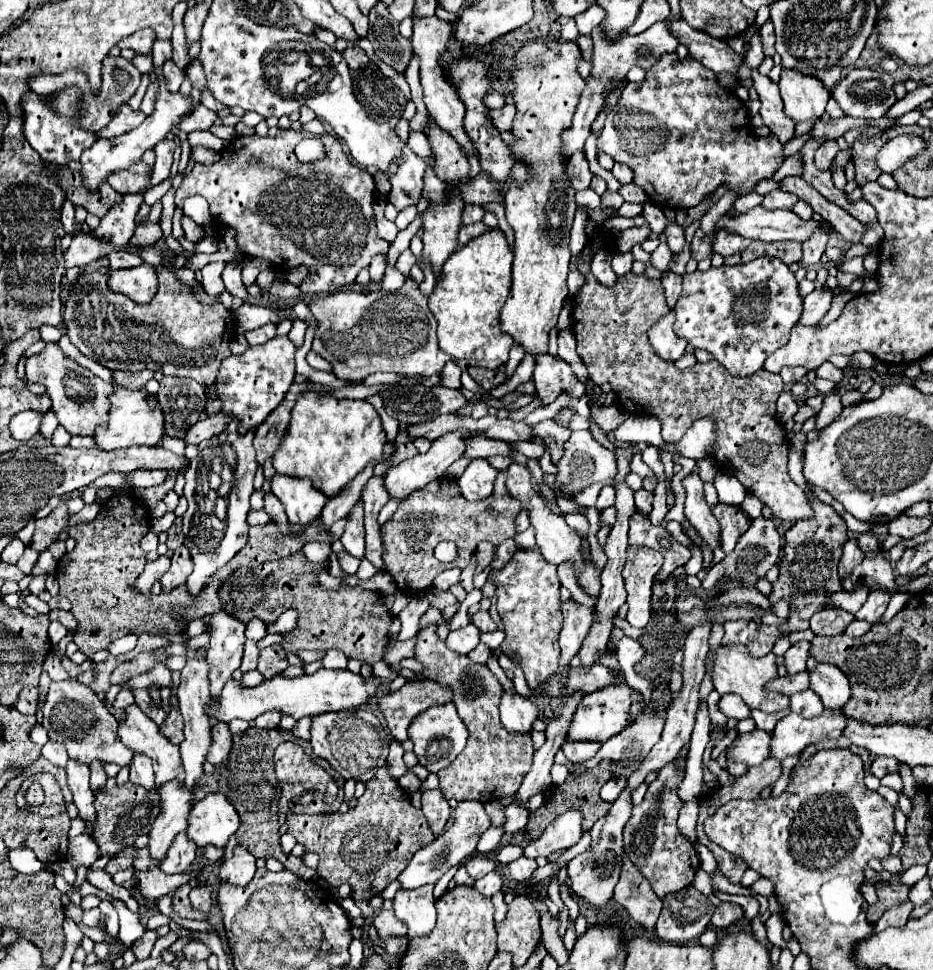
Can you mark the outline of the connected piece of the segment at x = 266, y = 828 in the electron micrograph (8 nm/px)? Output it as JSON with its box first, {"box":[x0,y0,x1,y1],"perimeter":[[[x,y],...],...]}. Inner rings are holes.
{"box":[194,727,318,881],"perimeter":[[[250,727],[248,731],[234,735],[234,747],[232,753],[228,757],[228,763],[220,765],[216,769],[214,775],[204,775],[198,783],[194,801],[202,799],[204,793],[212,793],[212,791],[220,791],[224,793],[230,803],[236,807],[238,815],[240,815],[240,845],[246,847],[256,859],[268,859],[274,857],[278,861],[284,863],[286,869],[294,871],[298,877],[312,881],[314,877],[318,877],[316,869],[306,867],[300,859],[282,853],[280,849],[280,835],[278,835],[278,811],[276,811],[276,803],[278,803],[278,787],[276,787],[276,777],[274,777],[274,769],[272,769],[272,757],[276,747],[286,741],[284,737],[280,737],[280,729],[258,729],[258,727]]]}

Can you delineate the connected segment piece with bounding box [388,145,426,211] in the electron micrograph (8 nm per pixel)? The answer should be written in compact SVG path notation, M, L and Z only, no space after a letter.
M404 145L404 161L398 167L398 173L390 177L392 191L388 195L388 201L402 211L408 205L418 203L420 191L422 191L422 177L424 177L426 163L420 159L408 145Z

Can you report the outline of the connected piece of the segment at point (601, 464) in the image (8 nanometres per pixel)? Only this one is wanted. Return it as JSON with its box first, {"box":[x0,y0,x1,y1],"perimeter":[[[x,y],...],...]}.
{"box":[556,431,618,499],"perimeter":[[[572,431],[556,467],[556,483],[564,499],[574,499],[574,493],[570,493],[570,479],[586,479],[588,485],[594,485],[612,481],[618,475],[616,455],[600,445],[590,431]]]}

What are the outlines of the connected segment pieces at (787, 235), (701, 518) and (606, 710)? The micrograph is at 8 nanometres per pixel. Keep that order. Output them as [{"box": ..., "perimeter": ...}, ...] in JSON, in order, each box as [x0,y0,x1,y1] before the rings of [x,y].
[{"box":[716,207,834,241],"perimeter":[[[754,207],[748,213],[738,213],[734,219],[720,217],[716,229],[724,227],[730,233],[738,233],[748,239],[760,241],[808,241],[816,229],[828,229],[828,235],[834,233],[828,221],[814,221],[814,219],[800,219],[794,211],[766,211],[764,207]]]},{"box":[682,473,722,551],"perimeter":[[[688,473],[682,479],[682,485],[686,489],[686,505],[684,505],[686,519],[698,531],[698,535],[702,537],[704,545],[710,551],[714,551],[716,547],[722,547],[722,543],[720,543],[720,525],[718,525],[716,517],[712,515],[710,507],[706,505],[702,479],[696,473]]]},{"box":[564,675,642,743],"perimeter":[[[620,675],[620,681],[616,685],[608,685],[608,689],[598,689],[596,693],[588,693],[582,697],[564,741],[566,743],[568,741],[600,741],[600,743],[608,741],[610,737],[614,737],[616,733],[620,733],[624,727],[632,723],[632,717],[628,715],[628,711],[630,711],[630,705],[636,701],[642,701],[642,695],[638,691],[632,691],[624,675]]]}]

